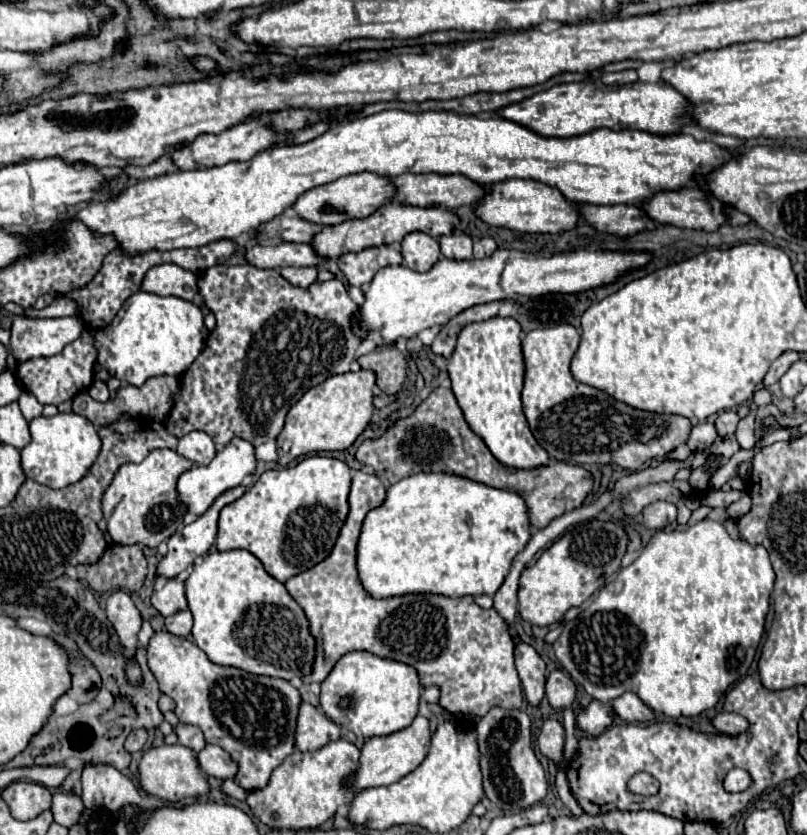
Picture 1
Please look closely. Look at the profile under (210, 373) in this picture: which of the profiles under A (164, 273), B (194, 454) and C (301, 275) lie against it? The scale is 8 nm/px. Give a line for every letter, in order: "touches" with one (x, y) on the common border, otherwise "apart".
A: touches (197, 286)
B: touches (201, 431)
C: touches (294, 284)

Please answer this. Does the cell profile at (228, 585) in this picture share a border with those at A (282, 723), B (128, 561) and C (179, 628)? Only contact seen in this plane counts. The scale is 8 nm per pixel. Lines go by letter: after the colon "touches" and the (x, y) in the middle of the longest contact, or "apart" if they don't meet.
A: touches (239, 667)
B: apart
C: touches (192, 620)

